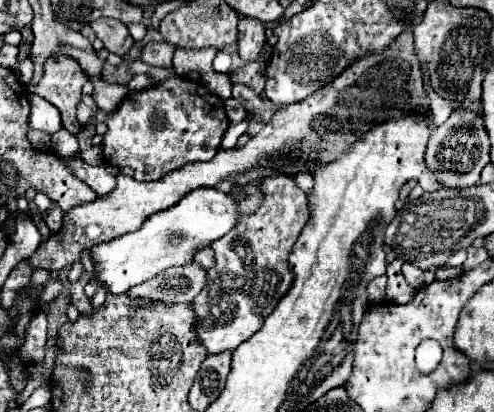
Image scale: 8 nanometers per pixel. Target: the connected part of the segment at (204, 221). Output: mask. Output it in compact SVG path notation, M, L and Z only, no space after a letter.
M262 178L248 182L246 186L242 186L240 196L220 192L216 188L196 188L188 192L180 200L180 204L174 204L168 210L148 216L142 228L138 228L136 232L124 234L116 240L110 240L92 248L90 256L98 270L98 276L94 278L112 294L124 294L132 286L138 286L146 282L148 278L154 278L158 272L170 266L182 266L192 262L198 250L222 238L242 218L252 216L252 212L260 208L264 200L262 182L264 182Z

